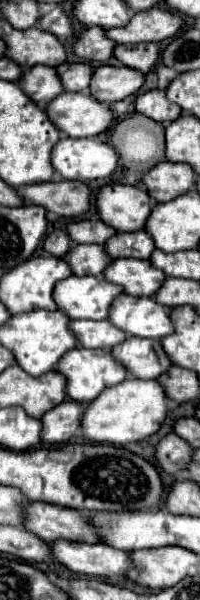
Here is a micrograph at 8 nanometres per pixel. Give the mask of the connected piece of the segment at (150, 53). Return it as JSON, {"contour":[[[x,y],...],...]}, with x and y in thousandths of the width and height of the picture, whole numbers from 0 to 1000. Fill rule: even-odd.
{"contour":[[[690,72],[690,75],[580,75],[570,95],[600,108],[680,115],[700,122],[740,122],[800,95],[800,82],[770,72]]]}

